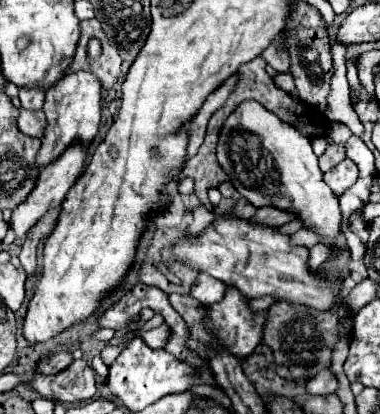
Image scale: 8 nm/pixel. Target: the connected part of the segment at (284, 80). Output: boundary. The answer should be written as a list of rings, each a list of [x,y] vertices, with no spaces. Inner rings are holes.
[[[284,72],[284,74],[278,74],[276,78],[274,78],[274,82],[278,84],[278,88],[282,88],[284,92],[288,92],[290,96],[294,96],[294,98],[298,98],[298,90],[294,88],[294,80],[292,80],[292,76],[290,76],[290,72]]]

